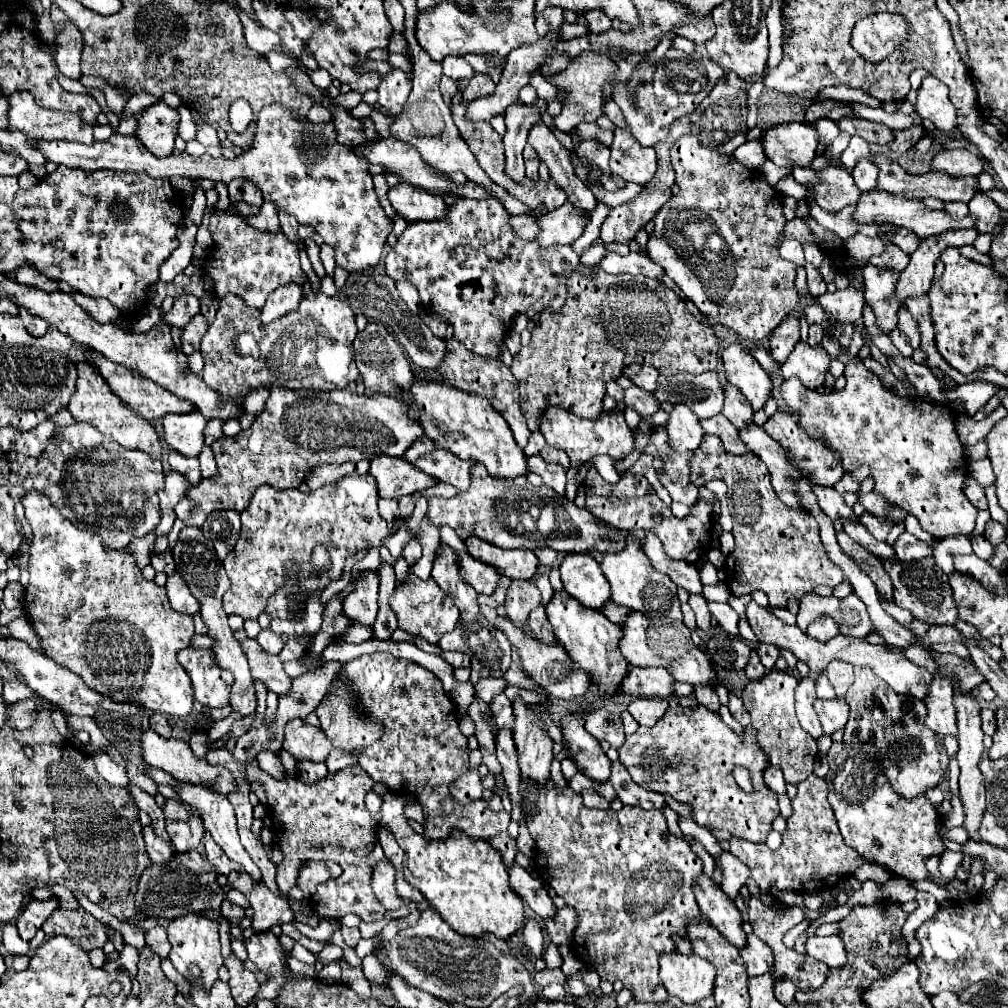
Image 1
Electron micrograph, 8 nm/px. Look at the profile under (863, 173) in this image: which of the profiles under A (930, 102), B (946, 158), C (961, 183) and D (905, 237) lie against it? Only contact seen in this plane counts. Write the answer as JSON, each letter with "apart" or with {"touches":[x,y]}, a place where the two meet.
{"A":"apart","B":"apart","C":{"touches":[876,168]},"D":"apart"}

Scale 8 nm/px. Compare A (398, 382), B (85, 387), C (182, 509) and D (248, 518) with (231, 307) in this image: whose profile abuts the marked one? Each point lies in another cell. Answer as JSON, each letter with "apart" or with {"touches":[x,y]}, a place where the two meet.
{"A":{"touches":[354,358]},"B":"apart","C":{"touches":[305,389]},"D":"apart"}

